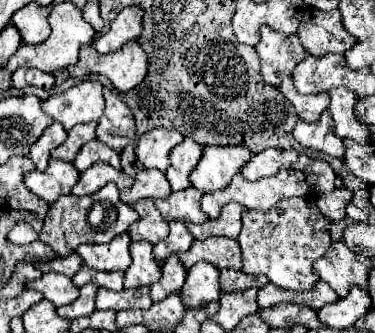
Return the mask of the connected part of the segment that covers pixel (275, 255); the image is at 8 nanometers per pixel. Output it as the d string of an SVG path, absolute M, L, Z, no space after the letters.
M302 196L280 202L268 212L248 210L242 218L244 226L238 236L238 244L242 248L244 274L266 276L272 284L296 292L310 290L318 278L312 272L314 260L322 258L324 252L330 248L330 220L320 214L316 208L314 196Z

